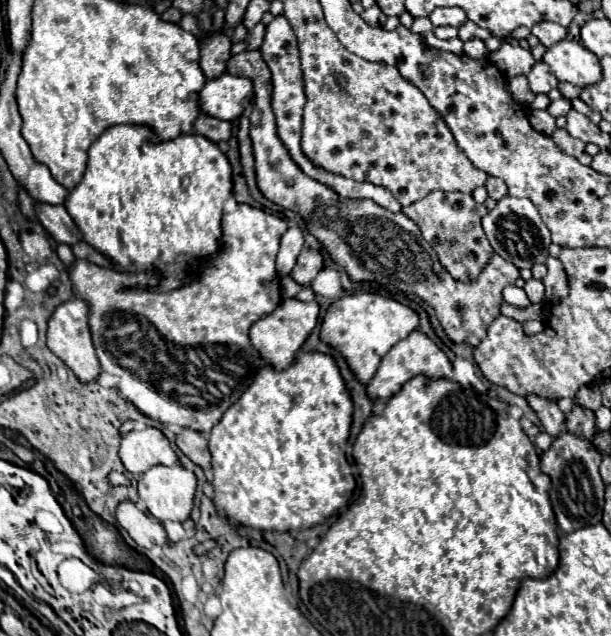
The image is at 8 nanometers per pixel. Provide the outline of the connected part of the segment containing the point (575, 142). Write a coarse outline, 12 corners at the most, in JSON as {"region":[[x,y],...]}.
{"region":[[564,128],[554,130],[552,140],[562,152],[576,156],[584,152],[582,140]]}

